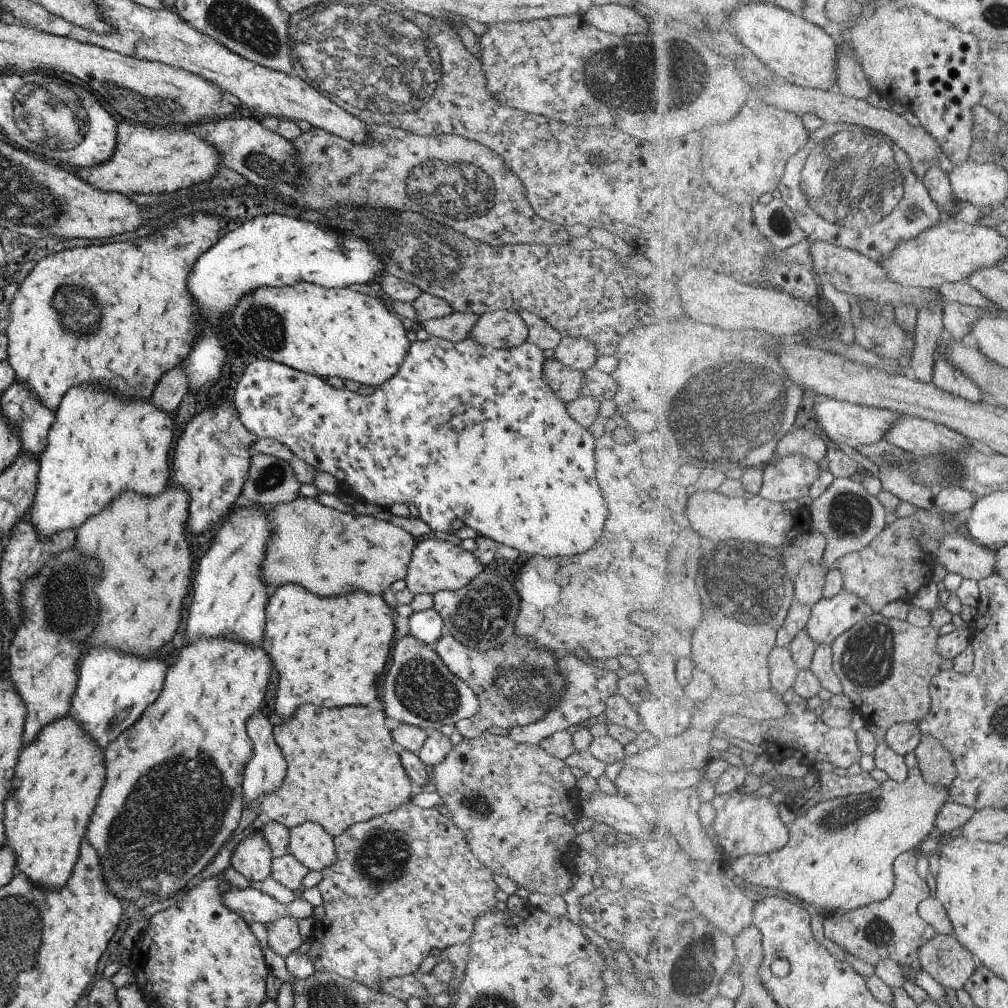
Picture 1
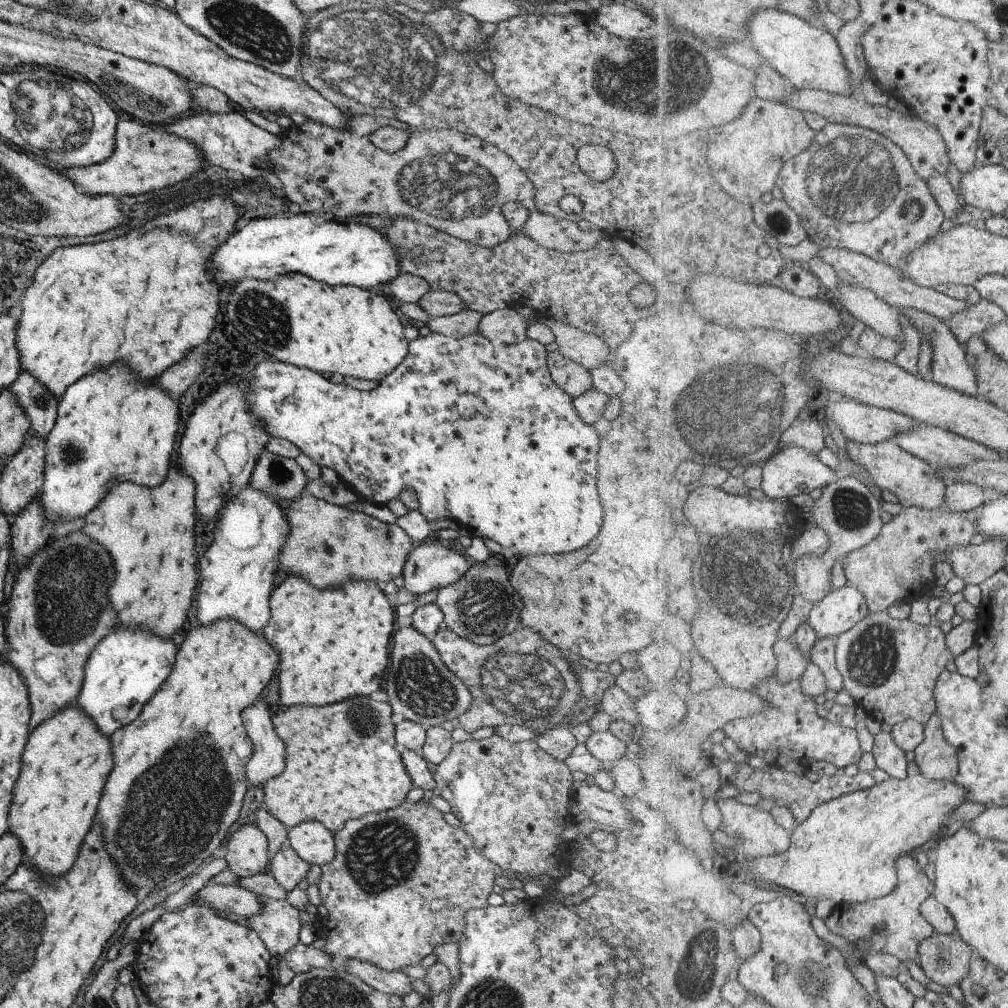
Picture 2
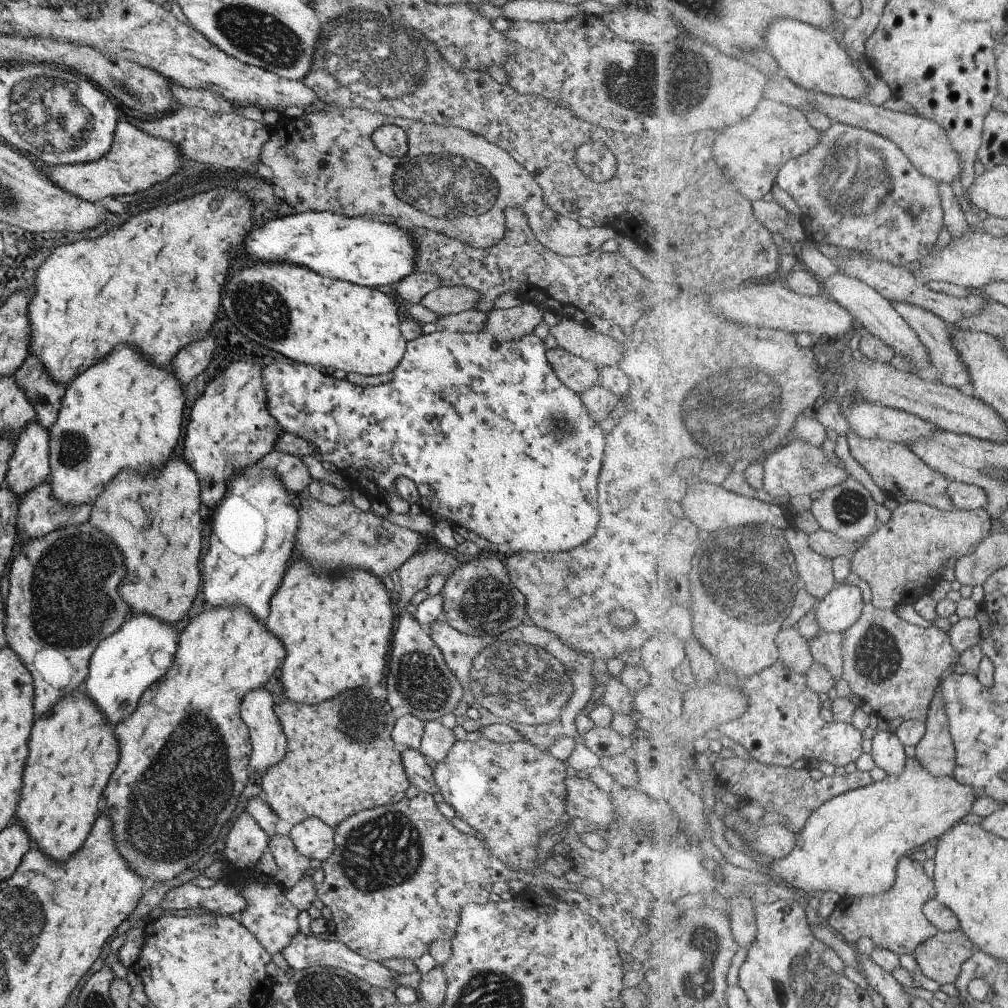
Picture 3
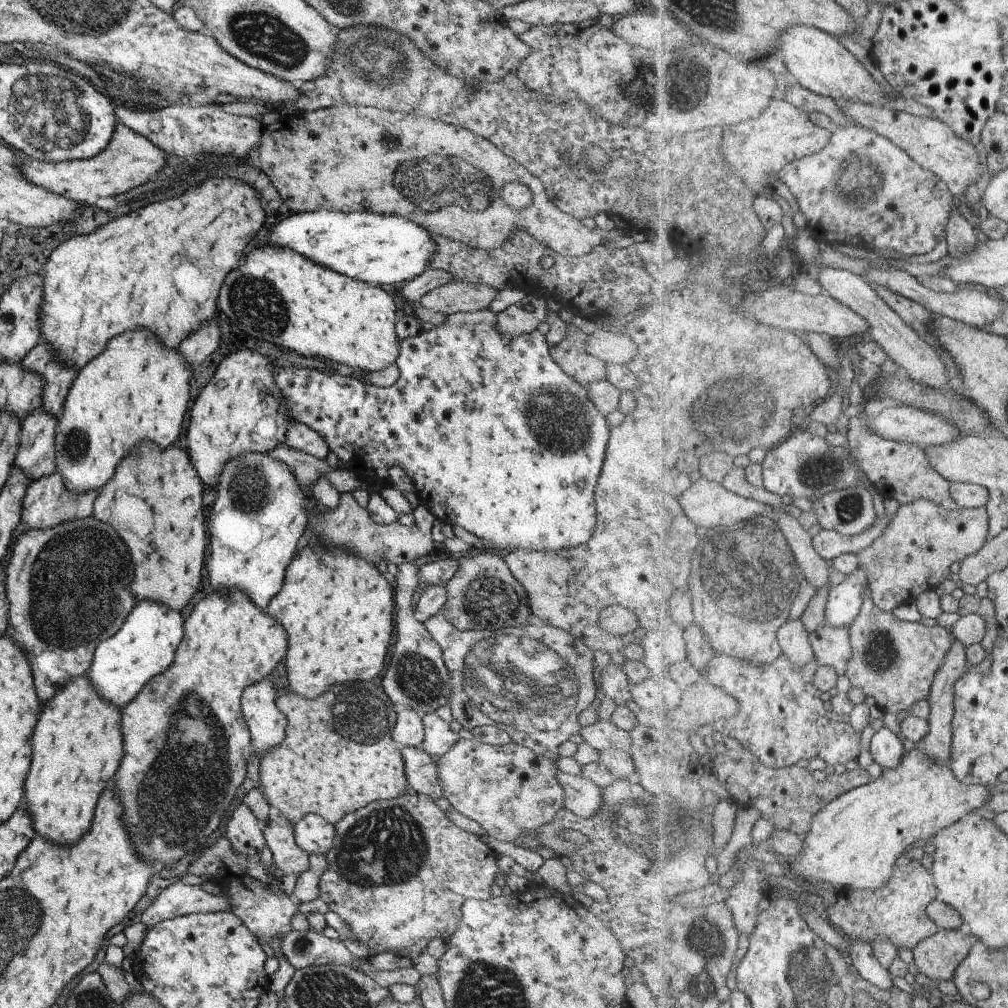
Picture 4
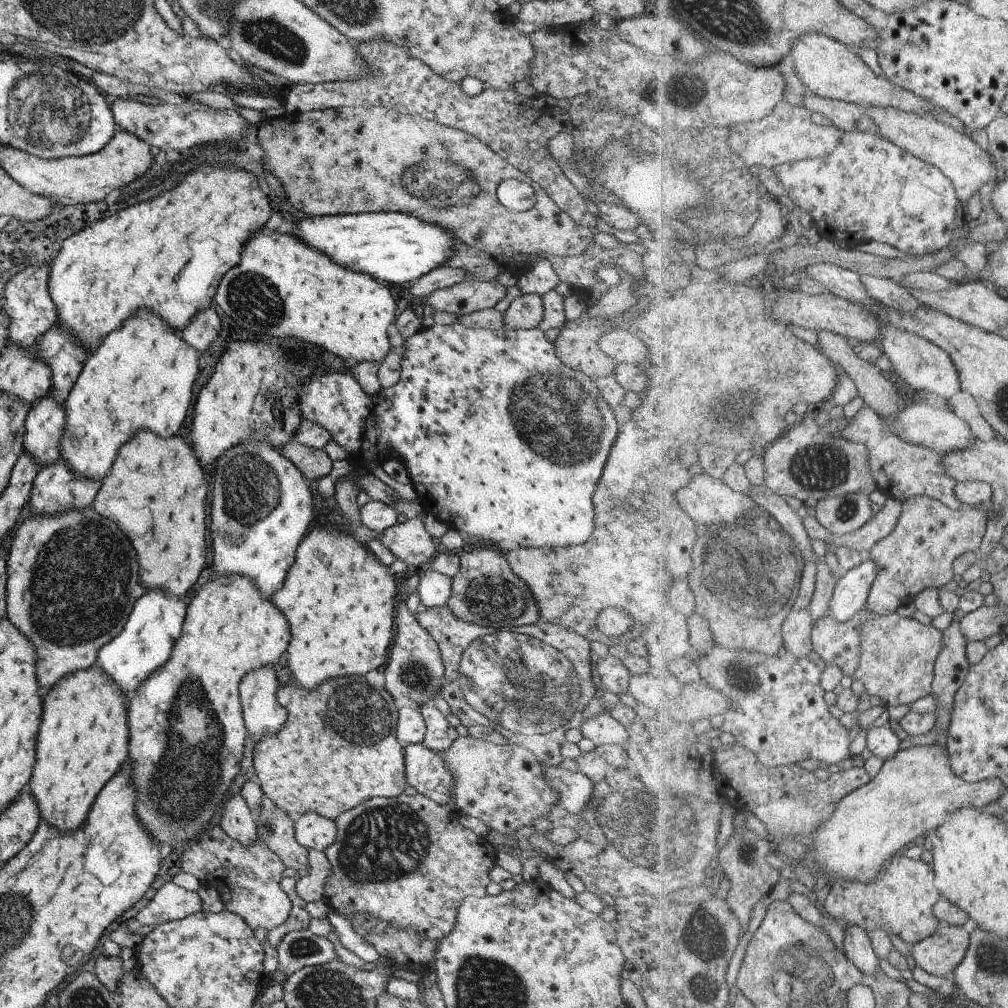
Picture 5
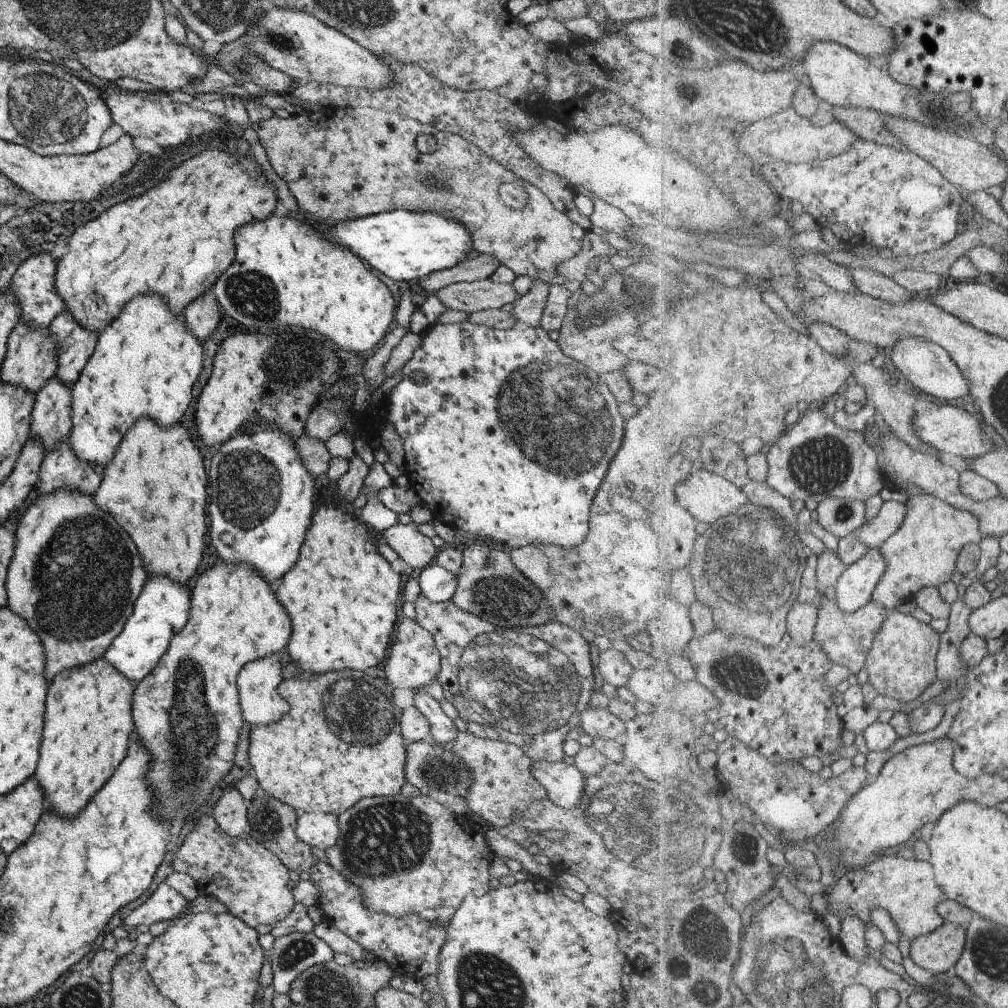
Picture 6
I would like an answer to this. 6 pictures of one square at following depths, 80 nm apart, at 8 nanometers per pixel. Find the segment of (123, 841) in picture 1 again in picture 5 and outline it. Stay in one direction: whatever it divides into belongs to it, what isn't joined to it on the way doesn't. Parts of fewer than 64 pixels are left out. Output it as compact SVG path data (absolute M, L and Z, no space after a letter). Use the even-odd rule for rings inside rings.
M230 574L221 575L217 578L207 580L201 588L195 592L189 604L186 606L184 621L182 622L181 634L173 642L169 658L157 667L129 696L126 704L127 726L129 731L129 760L133 762L133 784L137 790L137 812L138 819L142 822L145 830L164 847L165 850L180 852L189 842L193 842L207 828L207 822L213 814L213 810L222 808L222 804L227 800L227 787L231 780L239 772L239 761L243 750L243 742L248 736L245 728L240 702L238 701L238 682L244 677L246 672L255 670L257 667L269 665L285 652L289 642L289 628L286 618L281 618L281 613L274 607L274 604L262 597L256 584L245 575Z

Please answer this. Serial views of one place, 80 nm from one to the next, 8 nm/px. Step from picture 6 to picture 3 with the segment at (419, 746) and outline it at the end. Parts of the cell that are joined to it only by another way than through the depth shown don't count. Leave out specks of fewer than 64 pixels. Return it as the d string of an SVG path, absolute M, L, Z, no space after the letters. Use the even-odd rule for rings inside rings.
M400 749L400 757L411 786L414 786L419 792L431 795L438 792L437 785L432 777L432 770L418 750Z

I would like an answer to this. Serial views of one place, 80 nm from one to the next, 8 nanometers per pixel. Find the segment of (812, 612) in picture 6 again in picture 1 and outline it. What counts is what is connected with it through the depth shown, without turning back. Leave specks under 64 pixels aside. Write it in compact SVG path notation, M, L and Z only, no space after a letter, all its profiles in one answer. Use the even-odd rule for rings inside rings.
M775 646L770 656L770 669L772 670L772 690L775 692L789 692L795 686L800 666L793 658L790 647Z

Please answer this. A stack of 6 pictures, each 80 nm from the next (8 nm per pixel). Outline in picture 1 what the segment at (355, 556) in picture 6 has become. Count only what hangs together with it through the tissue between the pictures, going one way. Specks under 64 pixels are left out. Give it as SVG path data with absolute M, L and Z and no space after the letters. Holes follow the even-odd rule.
M282 584L279 588L273 588L270 591L265 605L265 626L261 638L261 648L268 654L271 666L277 670L277 690L275 692L274 710L281 718L291 718L293 711L297 706L303 705L303 702L315 704L315 706L330 708L341 708L347 705L367 705L369 702L377 699L377 686L381 684L381 678L387 667L387 654L389 654L389 644L393 638L393 618L389 606L383 601L381 595L367 594L363 591L353 591L342 595L333 595L329 598L319 598L315 594L309 594L303 586L295 584Z

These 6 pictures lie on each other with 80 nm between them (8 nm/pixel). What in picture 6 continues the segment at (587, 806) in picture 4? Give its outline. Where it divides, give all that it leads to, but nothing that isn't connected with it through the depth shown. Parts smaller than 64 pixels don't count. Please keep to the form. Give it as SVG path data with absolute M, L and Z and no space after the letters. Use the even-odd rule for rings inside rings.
M532 761L530 770L533 778L545 789L546 797L559 807L571 810L583 793L583 773L563 761Z

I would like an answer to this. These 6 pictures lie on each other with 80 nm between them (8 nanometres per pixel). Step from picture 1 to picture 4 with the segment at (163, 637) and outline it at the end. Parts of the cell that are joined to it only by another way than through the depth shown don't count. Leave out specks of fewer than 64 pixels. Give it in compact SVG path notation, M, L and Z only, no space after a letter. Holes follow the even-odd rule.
M141 442L141 446L137 446L131 454L125 456L125 460L117 464L113 476L100 490L93 501L92 514L101 522L109 522L109 526L113 526L117 536L129 548L135 566L133 582L129 584L131 594L137 600L157 600L180 612L199 586L205 556L205 524L201 514L203 486L185 450L177 446L159 450L157 446L153 446L153 442Z

